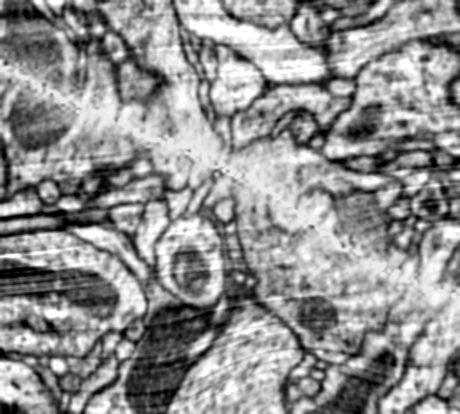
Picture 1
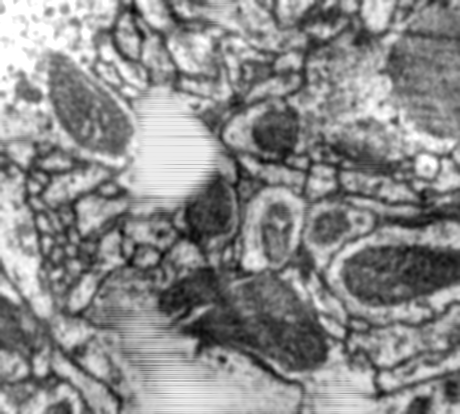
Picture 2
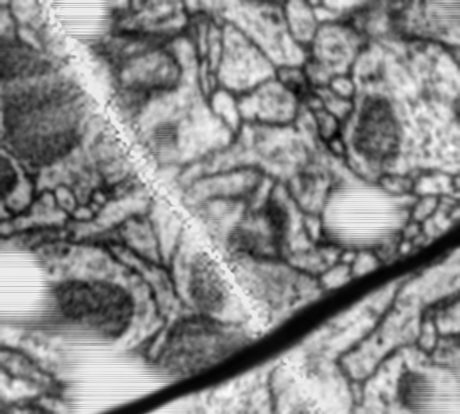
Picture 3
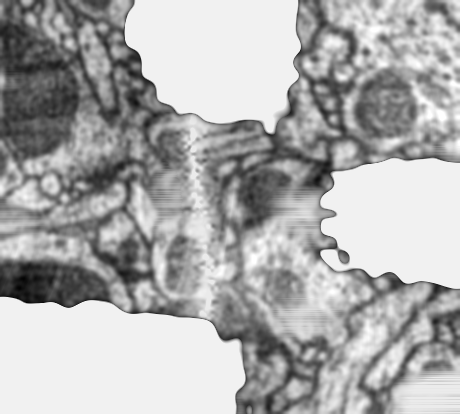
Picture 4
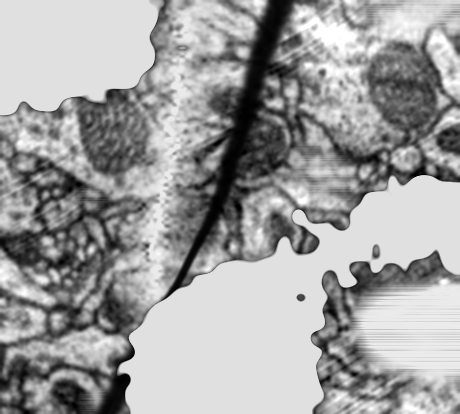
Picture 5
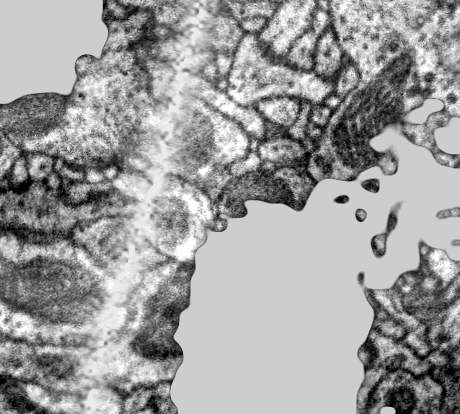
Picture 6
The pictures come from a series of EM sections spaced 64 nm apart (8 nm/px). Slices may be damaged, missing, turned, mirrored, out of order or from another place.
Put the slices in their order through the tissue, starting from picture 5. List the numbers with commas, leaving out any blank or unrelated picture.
5, 6, 2, 4, 3, 1

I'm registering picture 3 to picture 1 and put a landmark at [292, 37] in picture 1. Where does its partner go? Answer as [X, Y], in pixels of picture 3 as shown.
[286, 19]

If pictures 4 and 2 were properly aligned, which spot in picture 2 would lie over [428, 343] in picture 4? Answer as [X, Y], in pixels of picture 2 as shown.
[58, 383]

